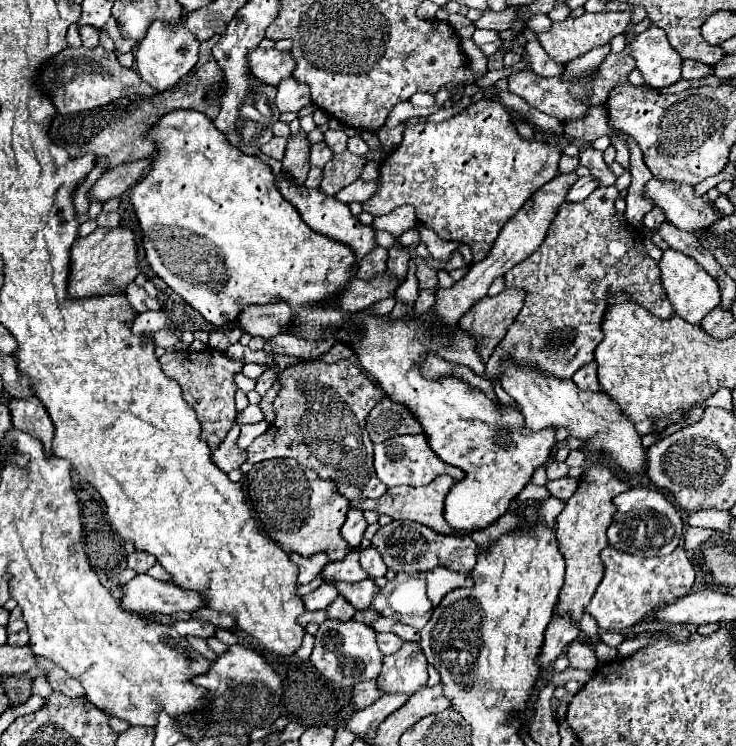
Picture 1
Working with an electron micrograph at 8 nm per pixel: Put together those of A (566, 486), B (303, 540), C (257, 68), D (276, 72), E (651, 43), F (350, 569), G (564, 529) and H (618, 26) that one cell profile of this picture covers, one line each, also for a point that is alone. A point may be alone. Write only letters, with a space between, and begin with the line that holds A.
A
B
C D
E
F
G
H

